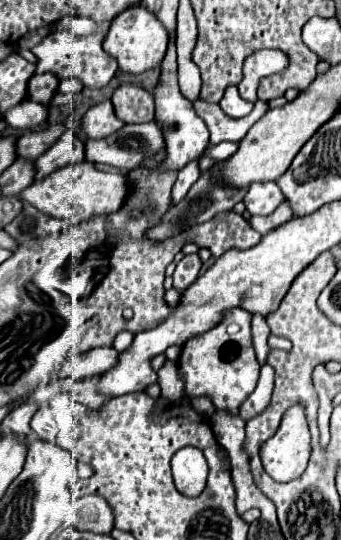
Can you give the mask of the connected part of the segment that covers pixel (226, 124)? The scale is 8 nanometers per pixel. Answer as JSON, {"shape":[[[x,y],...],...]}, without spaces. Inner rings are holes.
{"shape":[[[198,99],[194,101],[194,109],[198,113],[198,117],[204,119],[204,123],[208,125],[210,129],[210,143],[208,147],[214,147],[222,141],[240,141],[248,129],[260,119],[266,115],[268,111],[268,103],[262,103],[258,101],[254,111],[250,115],[246,115],[244,119],[232,119],[232,117],[226,117],[224,111],[218,107],[218,105],[208,105],[206,101]]]}

